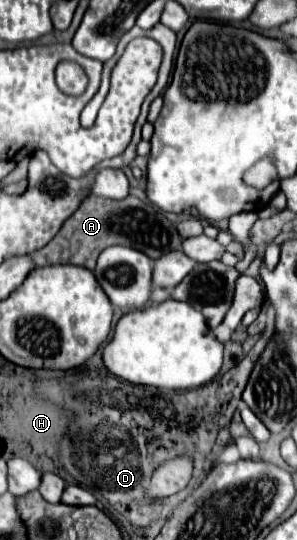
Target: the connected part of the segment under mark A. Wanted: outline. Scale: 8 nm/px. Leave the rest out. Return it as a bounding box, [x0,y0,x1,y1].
[31,195,183,271]

